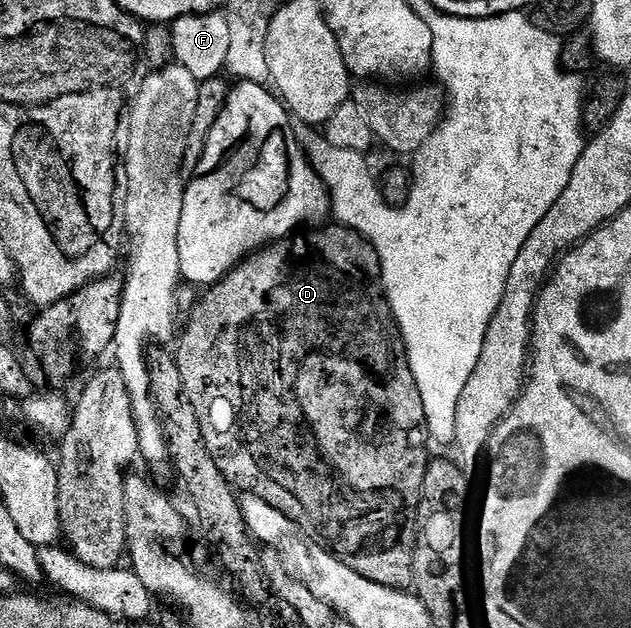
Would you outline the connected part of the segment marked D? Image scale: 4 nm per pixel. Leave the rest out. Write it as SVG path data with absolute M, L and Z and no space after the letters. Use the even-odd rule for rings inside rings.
M338 222L307 231L311 232L304 236L292 234L260 248L258 252L252 252L246 260L236 264L223 279L210 285L204 291L207 292L204 296L198 297L195 307L190 309L188 316L191 317L187 320L187 329L184 330L183 337L182 332L178 337L179 352L174 353L181 380L184 382L184 394L193 404L196 418L201 422L201 434L204 435L209 454L213 454L213 462L217 462L217 470L225 474L232 488L248 496L261 498L261 502L269 502L273 510L281 510L285 518L292 520L316 544L345 562L349 570L361 574L361 578L369 578L369 582L377 582L386 588L407 590L412 587L421 486L425 482L429 463L429 437L421 390L417 390L417 378L413 378L413 370L409 366L409 354L399 323L395 320L391 303L387 301L387 293L383 291L383 271L375 247L357 230L346 228ZM370 404L387 415L387 429L384 430L379 444L370 444L367 440L359 441L363 411Z

